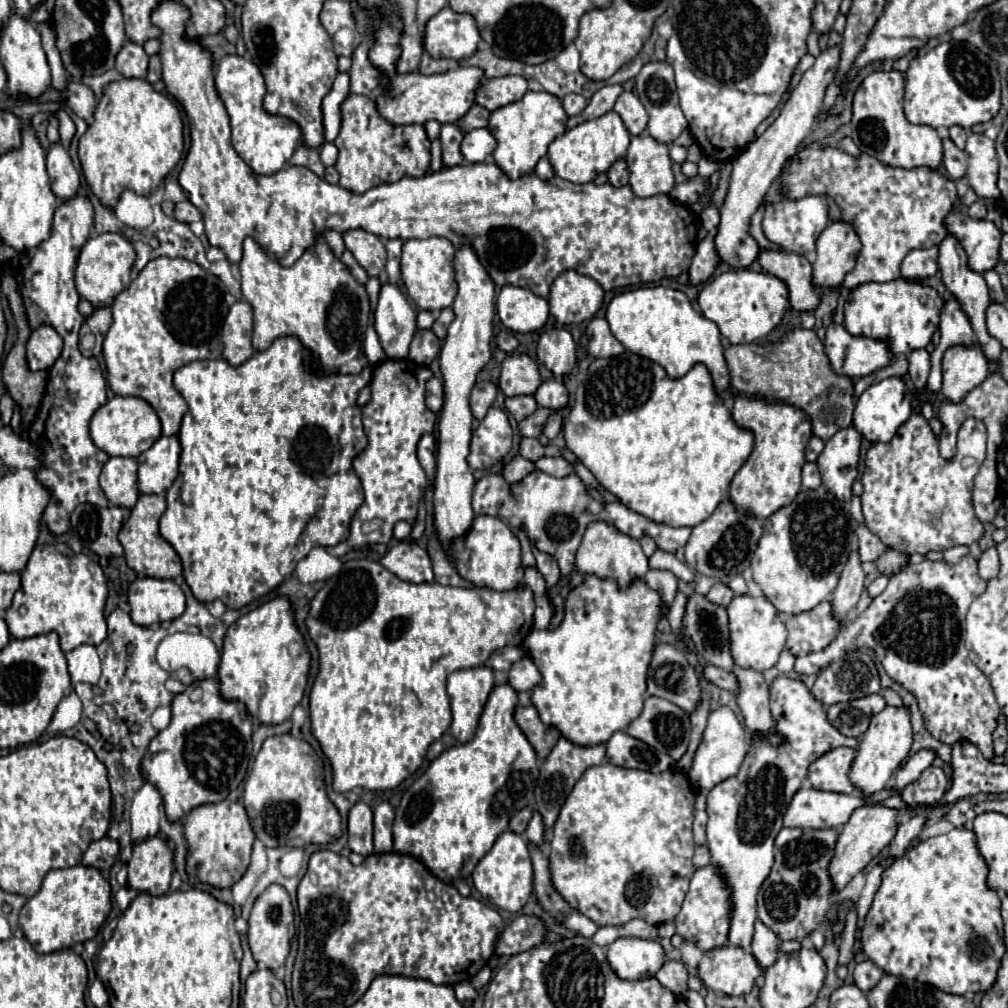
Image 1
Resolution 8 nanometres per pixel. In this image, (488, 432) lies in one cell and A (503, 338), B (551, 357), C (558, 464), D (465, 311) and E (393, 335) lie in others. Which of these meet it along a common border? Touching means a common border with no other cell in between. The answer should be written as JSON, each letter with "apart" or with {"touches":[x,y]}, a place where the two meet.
{"A":"apart","B":"apart","C":"apart","D":{"touches":[469,448]},"E":"apart"}

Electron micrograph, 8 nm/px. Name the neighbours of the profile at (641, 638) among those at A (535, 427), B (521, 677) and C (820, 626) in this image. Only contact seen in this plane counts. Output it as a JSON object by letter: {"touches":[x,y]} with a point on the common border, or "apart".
{"A":"apart","B":{"touches":[538,671]},"C":"apart"}

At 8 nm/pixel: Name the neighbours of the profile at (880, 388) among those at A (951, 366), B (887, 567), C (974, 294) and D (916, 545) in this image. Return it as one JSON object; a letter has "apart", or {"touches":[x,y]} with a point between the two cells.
{"A":"apart","B":"apart","C":"apart","D":{"touches":[894,434]}}

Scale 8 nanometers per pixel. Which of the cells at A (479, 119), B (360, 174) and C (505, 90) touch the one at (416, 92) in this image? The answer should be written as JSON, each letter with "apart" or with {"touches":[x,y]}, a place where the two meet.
{"A":{"touches":[465,113]},"B":{"touches":[388,121]},"C":{"touches":[476,91]}}

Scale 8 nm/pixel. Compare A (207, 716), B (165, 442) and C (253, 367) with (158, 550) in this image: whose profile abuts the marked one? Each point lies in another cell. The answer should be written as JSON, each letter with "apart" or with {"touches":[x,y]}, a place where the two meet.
{"A":"apart","B":{"touches":[153,493]},"C":{"touches":[165,539]}}

